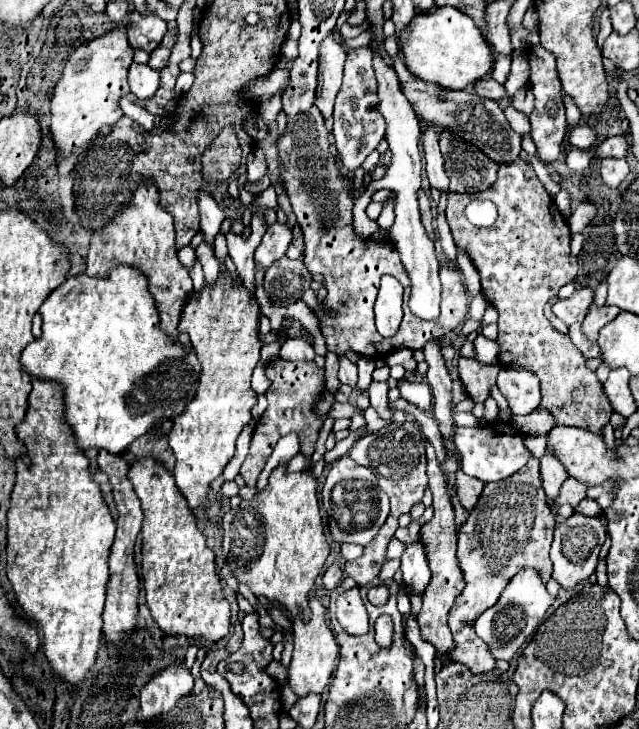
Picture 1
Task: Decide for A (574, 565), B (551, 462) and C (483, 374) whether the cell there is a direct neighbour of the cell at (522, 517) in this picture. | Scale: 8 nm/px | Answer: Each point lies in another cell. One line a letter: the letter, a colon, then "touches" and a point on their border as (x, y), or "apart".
A: touches (549, 550)
B: touches (541, 482)
C: apart

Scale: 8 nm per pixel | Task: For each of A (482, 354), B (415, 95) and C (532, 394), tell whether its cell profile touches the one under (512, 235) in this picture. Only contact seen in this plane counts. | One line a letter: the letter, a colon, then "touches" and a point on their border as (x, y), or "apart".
A: touches (498, 348)
B: touches (510, 160)
C: touches (533, 374)

